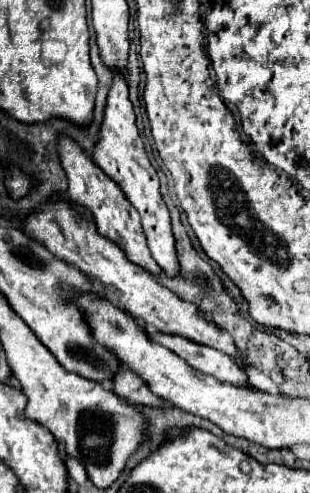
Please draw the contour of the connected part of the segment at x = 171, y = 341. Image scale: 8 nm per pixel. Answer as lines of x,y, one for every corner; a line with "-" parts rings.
147,327
147,333
153,341
163,343
163,347
169,347
173,353
177,353
181,359
185,359
193,369
197,369
205,375
211,375
219,381
237,385
237,387
255,389
249,383
245,369
239,367
239,363
231,355
225,355
223,351
219,351
215,347
193,343
191,339
181,337
181,335
169,335
169,333
153,331
151,327

